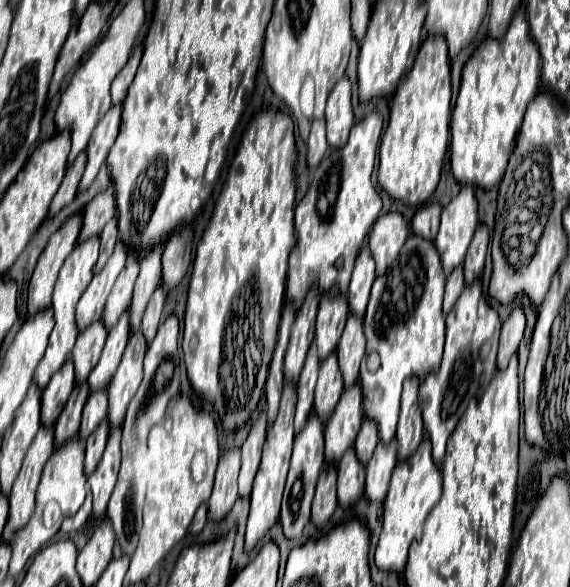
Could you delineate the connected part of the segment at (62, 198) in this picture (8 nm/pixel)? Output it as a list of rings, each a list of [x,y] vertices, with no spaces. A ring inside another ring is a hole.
[[[83,151],[83,153],[77,155],[77,159],[69,165],[63,183],[61,183],[59,191],[55,193],[55,197],[53,197],[49,215],[55,215],[61,207],[65,207],[67,203],[73,201],[73,197],[75,197],[75,193],[77,193],[77,187],[79,187],[79,181],[81,181],[81,175],[83,175],[83,171],[85,171],[85,163],[87,163],[87,153]]]

